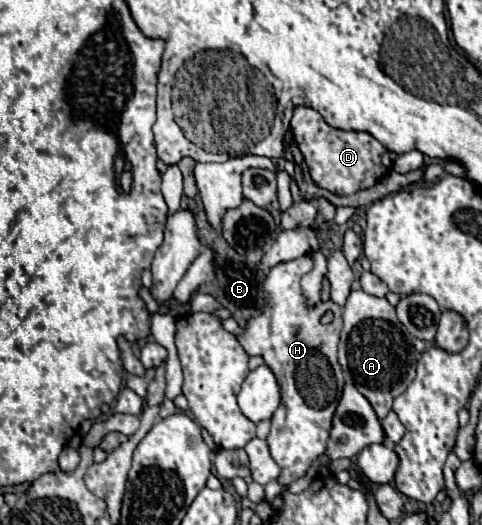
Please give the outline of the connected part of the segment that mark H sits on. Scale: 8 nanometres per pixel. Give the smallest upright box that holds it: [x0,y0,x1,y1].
[238,254,344,484]

